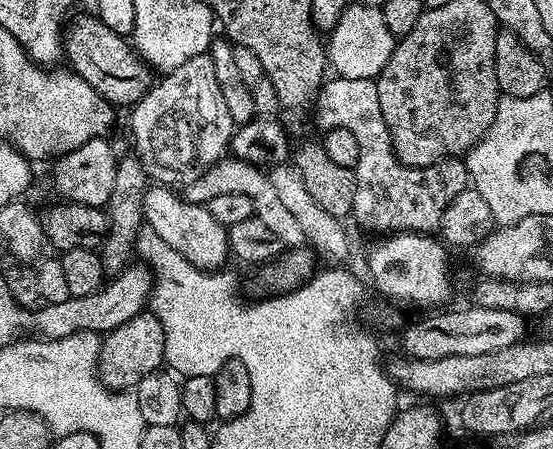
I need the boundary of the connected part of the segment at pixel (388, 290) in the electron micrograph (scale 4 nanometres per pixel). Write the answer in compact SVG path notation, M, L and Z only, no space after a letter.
M397 232L376 240L379 241L367 256L367 272L371 275L372 286L381 295L400 300L403 304L427 308L423 310L435 310L446 305L443 303L451 296L451 284L447 281L448 249L434 235Z

